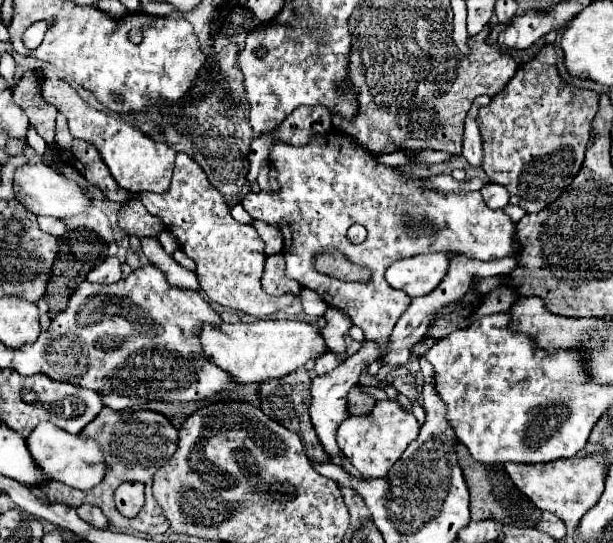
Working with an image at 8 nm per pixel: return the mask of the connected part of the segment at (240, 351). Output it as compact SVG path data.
M256 321L256 323L226 323L200 327L202 355L222 371L226 371L238 383L262 383L268 379L280 379L310 359L318 359L324 351L324 339L320 331L304 321Z

